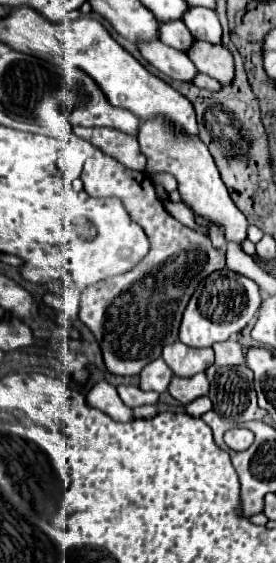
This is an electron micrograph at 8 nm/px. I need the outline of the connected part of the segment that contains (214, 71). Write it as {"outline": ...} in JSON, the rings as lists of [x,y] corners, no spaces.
{"outline":[[[195,41],[195,45],[189,49],[187,55],[195,63],[199,73],[217,79],[221,85],[229,85],[229,81],[233,81],[235,63],[227,47],[211,45],[207,41]]]}

